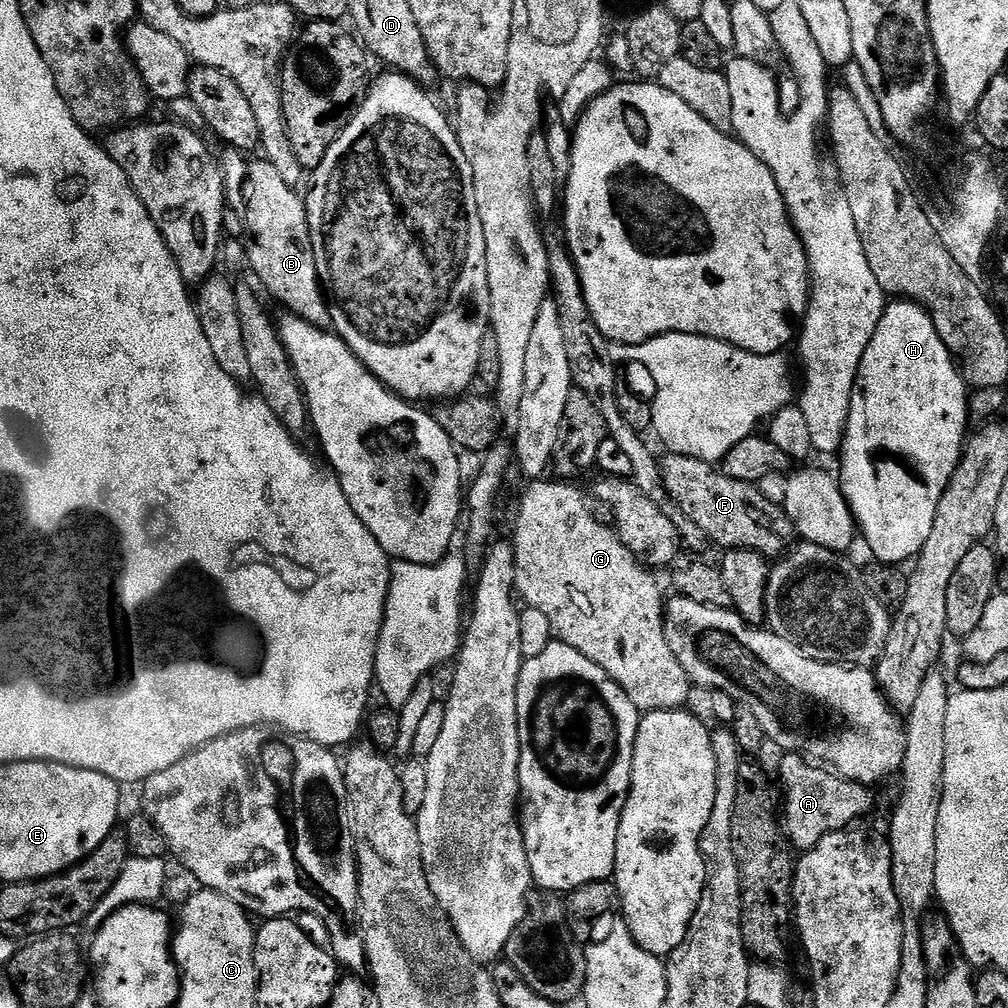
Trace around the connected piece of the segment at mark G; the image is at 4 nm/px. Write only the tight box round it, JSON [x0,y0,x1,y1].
[510,482,694,713]

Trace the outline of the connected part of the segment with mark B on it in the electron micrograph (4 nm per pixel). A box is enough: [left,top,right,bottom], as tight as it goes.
[226,158,333,330]

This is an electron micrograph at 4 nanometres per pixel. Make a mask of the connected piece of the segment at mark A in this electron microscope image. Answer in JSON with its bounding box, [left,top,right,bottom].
[779,752,871,853]

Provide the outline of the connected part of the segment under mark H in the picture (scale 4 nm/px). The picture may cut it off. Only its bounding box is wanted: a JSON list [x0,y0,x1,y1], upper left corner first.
[842,299,970,566]

